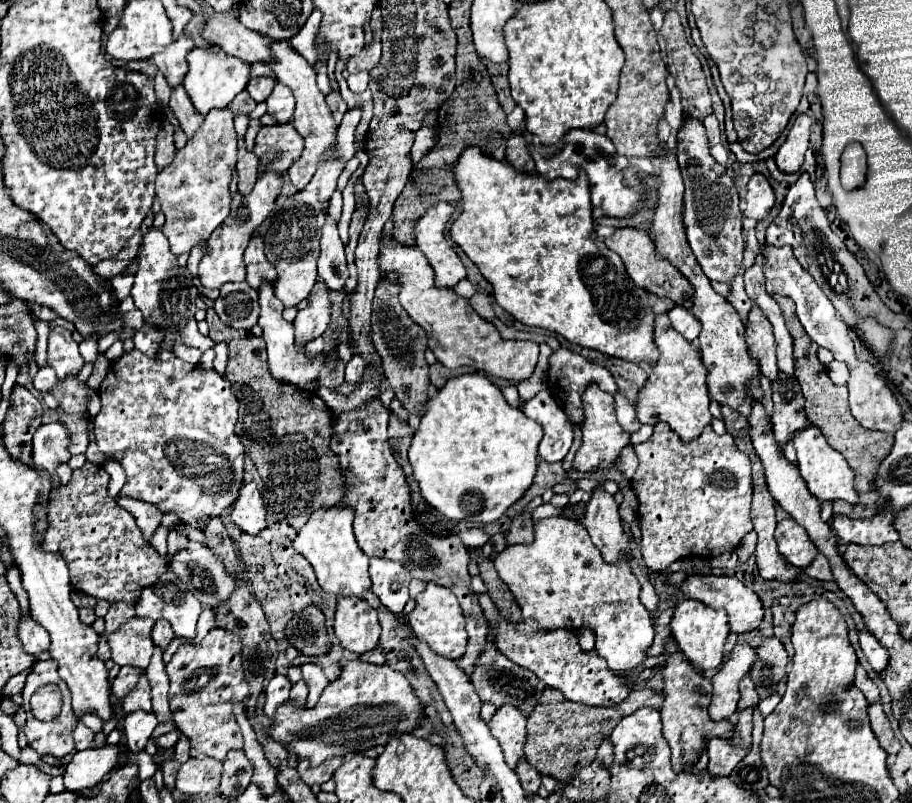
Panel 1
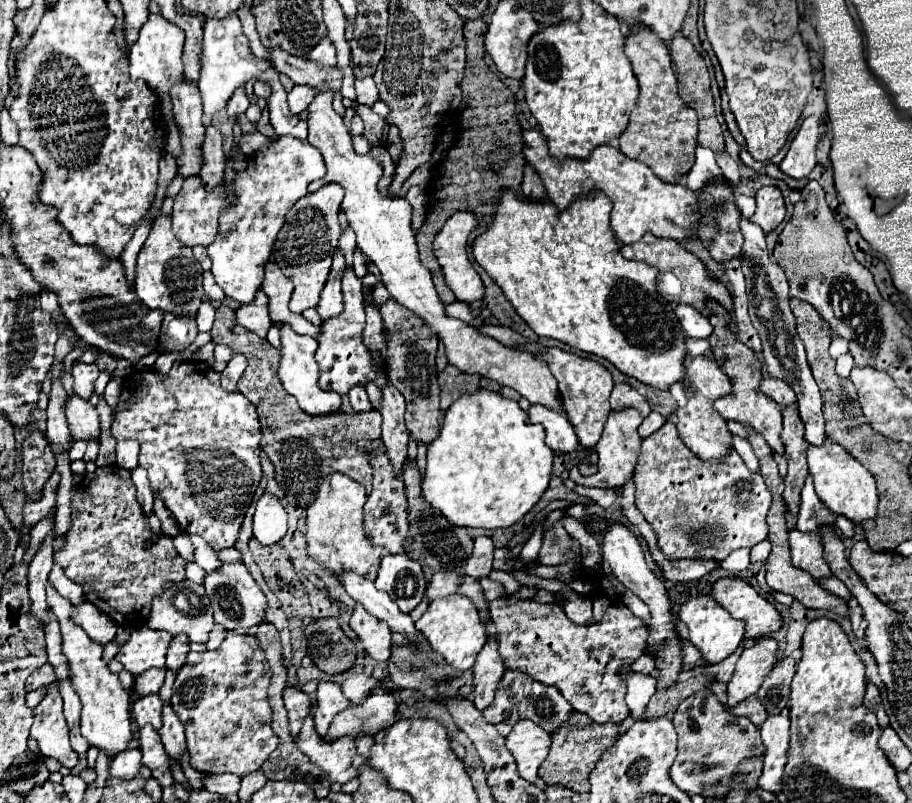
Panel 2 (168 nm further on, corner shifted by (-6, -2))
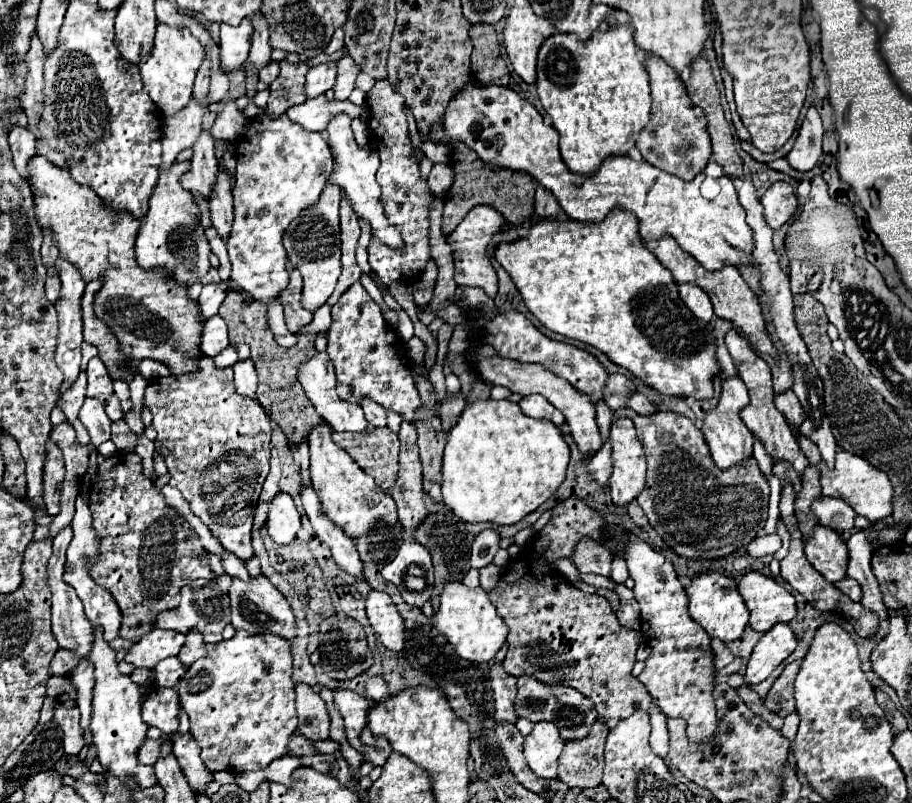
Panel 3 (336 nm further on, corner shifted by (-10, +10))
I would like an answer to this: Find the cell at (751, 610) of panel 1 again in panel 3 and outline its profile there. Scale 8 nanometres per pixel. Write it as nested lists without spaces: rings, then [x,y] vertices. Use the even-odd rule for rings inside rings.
[[[747,571],[737,579],[737,591],[745,599],[751,613],[749,627],[755,631],[769,631],[775,623],[789,623],[795,613],[795,597],[783,589],[773,577],[757,571]]]

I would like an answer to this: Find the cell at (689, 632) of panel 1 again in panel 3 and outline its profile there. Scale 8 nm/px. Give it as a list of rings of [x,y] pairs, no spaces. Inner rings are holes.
[[[707,573],[695,577],[685,591],[689,595],[689,615],[709,633],[709,637],[717,637],[723,643],[731,643],[741,637],[743,629],[747,627],[749,611],[745,601],[739,599],[733,579],[725,577],[723,573]]]

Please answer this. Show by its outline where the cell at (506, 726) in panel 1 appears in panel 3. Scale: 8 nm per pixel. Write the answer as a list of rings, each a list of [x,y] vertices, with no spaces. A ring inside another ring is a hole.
[[[533,723],[533,731],[525,735],[523,757],[535,775],[545,779],[557,777],[557,757],[563,749],[563,739],[553,723]]]

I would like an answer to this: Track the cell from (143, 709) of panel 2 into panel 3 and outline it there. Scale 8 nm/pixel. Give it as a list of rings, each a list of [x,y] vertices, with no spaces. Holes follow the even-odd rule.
[[[157,687],[145,701],[143,701],[143,721],[147,725],[159,727],[165,735],[171,735],[179,727],[177,719],[179,697],[173,689]]]

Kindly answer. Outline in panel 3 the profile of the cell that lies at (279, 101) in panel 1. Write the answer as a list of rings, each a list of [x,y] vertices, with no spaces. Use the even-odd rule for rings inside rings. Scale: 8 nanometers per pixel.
[[[335,63],[311,67],[305,77],[305,95],[319,97],[333,85],[335,85]]]

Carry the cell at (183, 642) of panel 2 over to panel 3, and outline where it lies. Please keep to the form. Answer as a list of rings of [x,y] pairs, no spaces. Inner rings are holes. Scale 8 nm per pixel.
[[[191,629],[189,633],[187,633],[187,639],[185,639],[185,645],[183,645],[183,649],[179,651],[179,661],[185,665],[185,667],[189,667],[195,659],[199,659],[199,657],[203,657],[205,655],[205,643],[203,643],[203,635],[199,633],[199,631],[195,631],[195,629]]]

